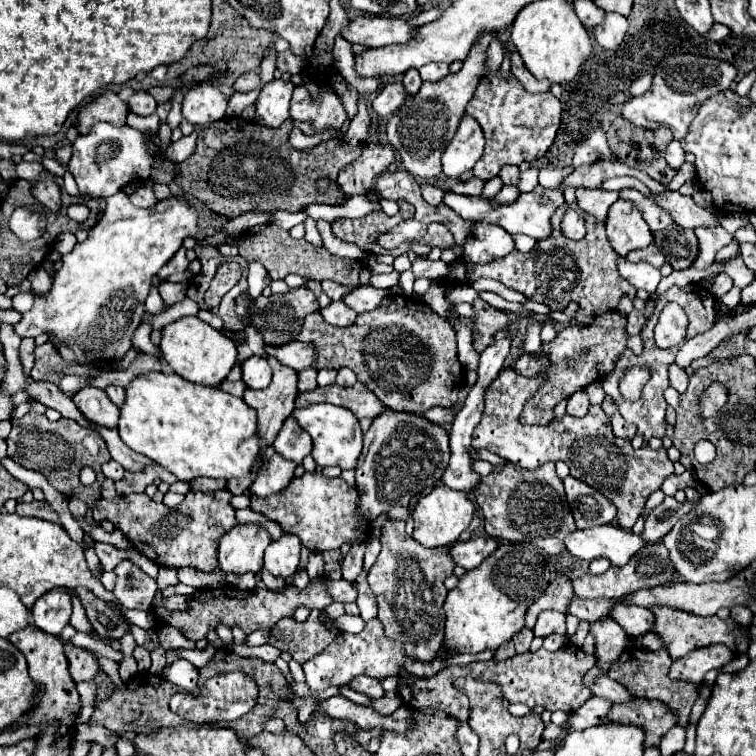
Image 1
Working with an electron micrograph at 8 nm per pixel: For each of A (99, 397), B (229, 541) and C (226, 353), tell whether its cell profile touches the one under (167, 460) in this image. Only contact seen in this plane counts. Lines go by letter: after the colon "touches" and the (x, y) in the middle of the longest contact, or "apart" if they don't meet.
A: touches (118, 417)
B: apart
C: touches (193, 382)

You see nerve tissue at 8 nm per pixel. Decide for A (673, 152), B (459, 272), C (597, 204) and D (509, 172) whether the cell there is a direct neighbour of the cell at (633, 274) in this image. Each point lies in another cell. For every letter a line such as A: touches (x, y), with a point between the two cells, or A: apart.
A: apart
B: touches (622, 276)
C: apart
D: apart

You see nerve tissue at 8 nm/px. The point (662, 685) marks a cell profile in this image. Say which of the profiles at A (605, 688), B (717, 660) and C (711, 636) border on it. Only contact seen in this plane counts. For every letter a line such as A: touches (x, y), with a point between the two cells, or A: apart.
A: touches (620, 684)
B: touches (678, 679)
C: touches (668, 652)

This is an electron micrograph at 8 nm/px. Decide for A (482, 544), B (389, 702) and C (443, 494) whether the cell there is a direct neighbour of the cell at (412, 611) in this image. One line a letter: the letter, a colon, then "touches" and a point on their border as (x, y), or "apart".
A: touches (450, 556)
B: apart
C: touches (426, 546)

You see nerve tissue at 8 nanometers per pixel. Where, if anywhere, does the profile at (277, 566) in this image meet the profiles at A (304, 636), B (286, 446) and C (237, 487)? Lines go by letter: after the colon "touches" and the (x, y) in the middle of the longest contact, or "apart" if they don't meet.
A: apart
B: apart
C: apart

